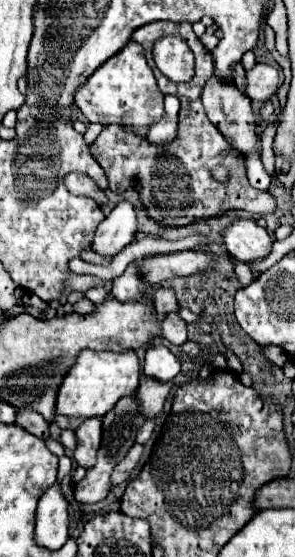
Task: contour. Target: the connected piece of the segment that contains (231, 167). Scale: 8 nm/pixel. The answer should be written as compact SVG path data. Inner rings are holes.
M155 21L153 24L145 24L137 28L131 36L137 44L143 46L147 54L147 62L151 70L155 72L159 90L163 94L173 94L181 100L181 110L179 110L179 126L177 126L177 136L175 140L155 146L147 142L143 136L123 130L121 126L105 126L99 138L89 146L89 152L93 158L103 166L109 186L115 194L123 194L127 188L135 186L141 194L141 204L147 210L147 216L155 222L165 222L173 220L179 224L163 224L163 226L187 226L197 220L207 220L215 216L223 216L227 210L247 210L253 216L265 216L275 212L277 204L275 198L269 192L261 192L253 188L247 180L245 174L245 156L241 156L239 150L233 150L225 136L205 118L203 104L201 104L201 90L205 82L213 76L213 58L211 52L205 50L201 40L193 34L191 24L173 24L169 21ZM167 34L181 34L181 38L189 44L191 52L195 54L195 76L185 82L185 84L175 84L169 78L165 78L151 56L151 48L157 38L167 36ZM221 164L229 170L229 180L217 182L211 176L211 170ZM181 218L181 220L175 220Z

